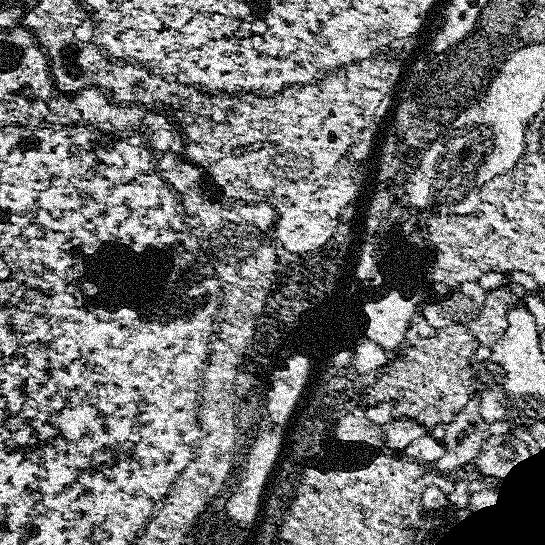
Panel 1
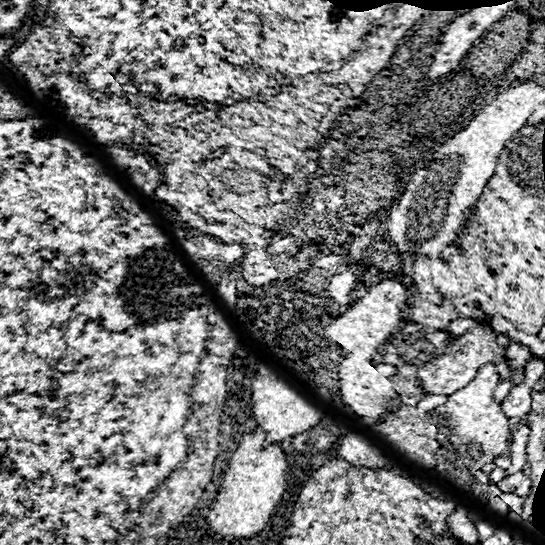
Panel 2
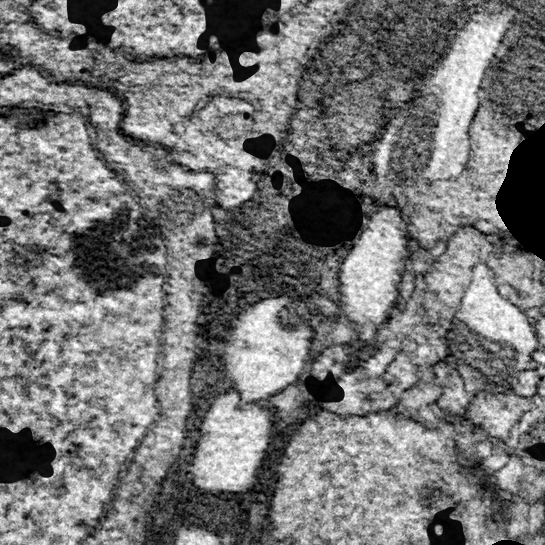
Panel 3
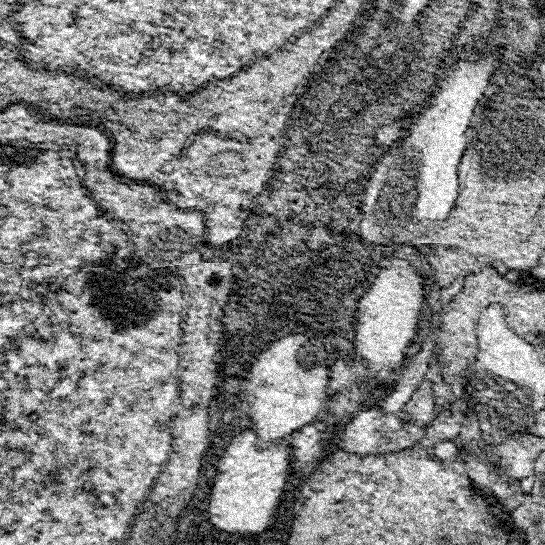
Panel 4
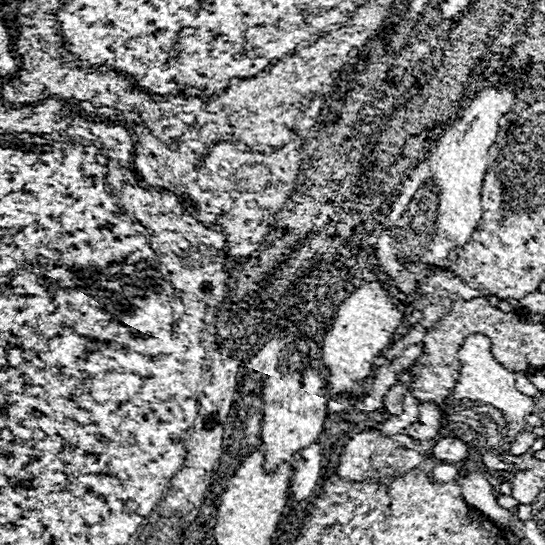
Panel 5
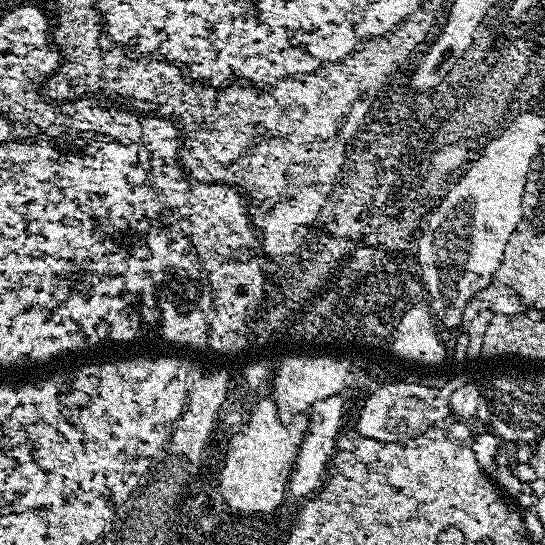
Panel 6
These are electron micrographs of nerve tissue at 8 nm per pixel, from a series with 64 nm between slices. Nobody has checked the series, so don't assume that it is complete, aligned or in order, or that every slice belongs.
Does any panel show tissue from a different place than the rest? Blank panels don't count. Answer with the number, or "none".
none

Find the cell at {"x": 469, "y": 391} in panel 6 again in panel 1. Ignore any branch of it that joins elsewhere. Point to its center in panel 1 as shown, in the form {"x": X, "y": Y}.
{"x": 426, "y": 449}

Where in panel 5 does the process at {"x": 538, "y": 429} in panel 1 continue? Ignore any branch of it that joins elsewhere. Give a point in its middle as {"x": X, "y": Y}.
{"x": 523, "y": 441}

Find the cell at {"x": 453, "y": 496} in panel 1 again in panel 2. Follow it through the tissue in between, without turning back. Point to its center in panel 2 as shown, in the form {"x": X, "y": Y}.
{"x": 462, "y": 528}

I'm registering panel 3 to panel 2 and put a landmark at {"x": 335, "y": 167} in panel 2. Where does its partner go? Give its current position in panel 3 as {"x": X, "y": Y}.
{"x": 314, "y": 101}

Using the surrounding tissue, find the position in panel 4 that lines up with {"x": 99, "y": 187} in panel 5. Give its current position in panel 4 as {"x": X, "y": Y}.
{"x": 77, "y": 192}

